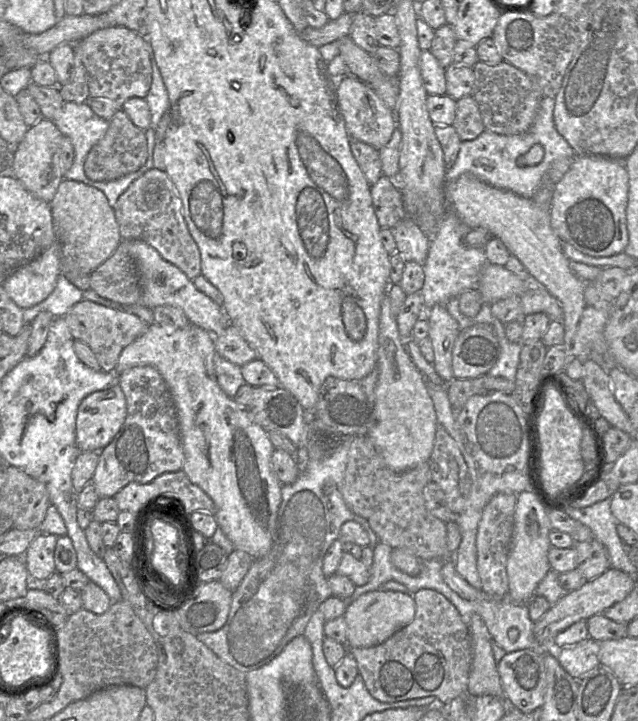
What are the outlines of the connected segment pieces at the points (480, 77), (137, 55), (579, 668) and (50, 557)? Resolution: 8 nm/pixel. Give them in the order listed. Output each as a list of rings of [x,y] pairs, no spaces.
[[[505,60],[495,65],[478,61],[472,68],[475,75],[472,96],[479,106],[485,129],[500,135],[528,131],[543,99],[536,80]]]
[[[121,26],[100,29],[73,44],[73,49],[81,50],[90,98],[108,98],[117,109],[121,109],[123,103],[129,98],[145,98],[148,94],[152,82],[152,50],[147,39],[138,32]]]
[[[587,638],[573,646],[557,651],[557,659],[563,669],[575,679],[581,679],[588,671],[600,666],[599,642]]]
[[[39,532],[22,556],[27,571],[34,580],[48,579],[56,572],[54,550],[58,536]]]

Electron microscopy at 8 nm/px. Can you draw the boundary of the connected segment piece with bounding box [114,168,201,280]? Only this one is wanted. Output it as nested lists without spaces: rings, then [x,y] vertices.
[[[151,168],[134,180],[118,198],[114,212],[122,240],[146,242],[190,280],[201,274],[199,248],[183,217],[181,198],[164,170]]]

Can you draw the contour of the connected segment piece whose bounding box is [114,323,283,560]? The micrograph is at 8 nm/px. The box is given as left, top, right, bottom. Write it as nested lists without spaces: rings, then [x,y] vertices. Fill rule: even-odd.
[[[153,323],[122,350],[114,372],[118,374],[137,366],[152,366],[160,373],[176,405],[184,454],[182,470],[193,484],[213,500],[216,505],[214,517],[218,527],[232,542],[234,548],[248,553],[254,560],[260,559],[269,553],[273,545],[283,484],[272,468],[271,457],[275,448],[268,432],[252,420],[246,407],[237,405],[233,398],[221,389],[214,368],[215,356],[214,336],[201,327],[190,323],[177,329]]]

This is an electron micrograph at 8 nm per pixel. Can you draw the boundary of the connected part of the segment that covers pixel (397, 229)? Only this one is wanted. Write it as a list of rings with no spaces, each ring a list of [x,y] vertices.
[[[409,217],[402,218],[391,228],[396,251],[405,262],[414,261],[421,266],[426,262],[431,238]]]

